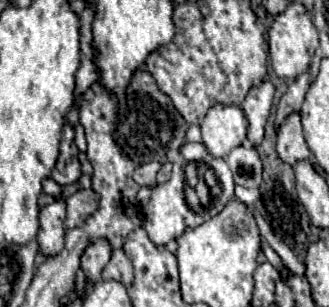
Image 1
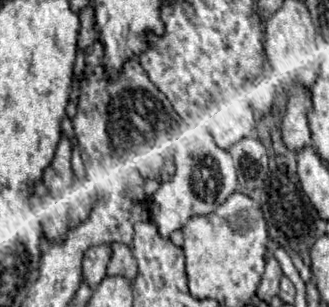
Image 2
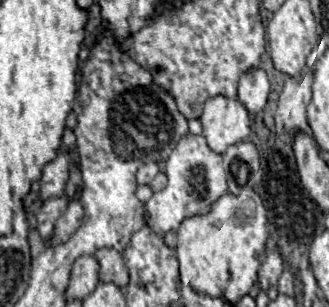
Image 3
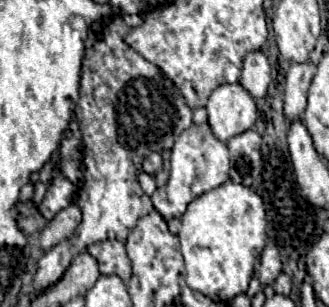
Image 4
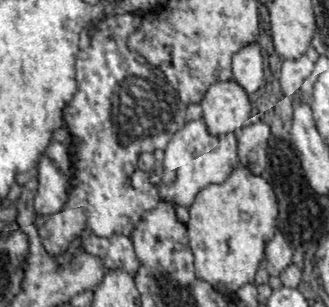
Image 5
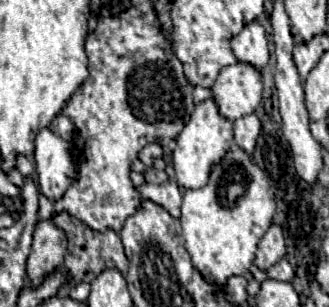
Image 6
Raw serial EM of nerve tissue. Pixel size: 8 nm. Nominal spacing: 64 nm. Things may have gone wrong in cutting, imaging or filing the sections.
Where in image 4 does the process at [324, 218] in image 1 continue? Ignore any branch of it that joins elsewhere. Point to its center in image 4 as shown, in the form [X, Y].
[315, 178]

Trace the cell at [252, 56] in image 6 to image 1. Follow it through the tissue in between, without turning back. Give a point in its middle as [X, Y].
[258, 104]

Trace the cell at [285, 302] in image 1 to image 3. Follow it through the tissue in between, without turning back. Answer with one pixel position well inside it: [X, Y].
[285, 285]

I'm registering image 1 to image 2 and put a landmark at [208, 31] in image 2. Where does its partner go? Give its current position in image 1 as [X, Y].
[213, 28]

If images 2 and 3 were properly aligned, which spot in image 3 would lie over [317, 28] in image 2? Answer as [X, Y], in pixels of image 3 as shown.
[318, 30]

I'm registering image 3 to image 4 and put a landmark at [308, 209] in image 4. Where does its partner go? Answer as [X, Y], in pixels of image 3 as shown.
[311, 203]

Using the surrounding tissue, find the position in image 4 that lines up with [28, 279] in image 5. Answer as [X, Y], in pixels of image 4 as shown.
[20, 282]

